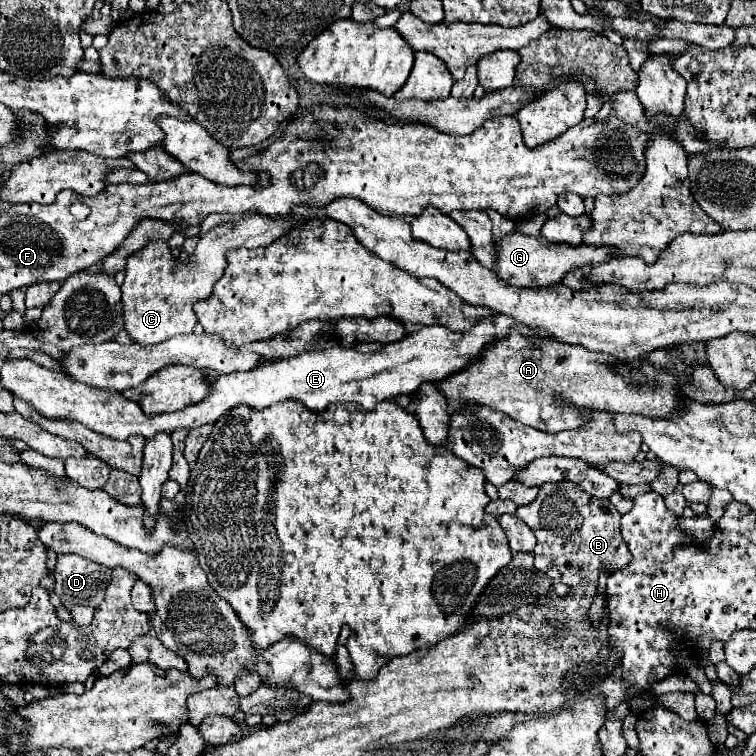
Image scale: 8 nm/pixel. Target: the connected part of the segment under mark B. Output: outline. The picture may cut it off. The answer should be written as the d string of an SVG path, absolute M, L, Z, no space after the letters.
M560 481L542 485L530 505L518 507L516 517L522 519L538 539L534 547L534 567L544 571L552 581L574 587L582 579L598 581L602 569L614 573L630 563L630 549L620 535L622 515L608 499L588 495L578 483Z

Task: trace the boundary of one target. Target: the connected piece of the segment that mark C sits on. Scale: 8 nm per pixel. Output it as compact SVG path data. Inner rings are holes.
M150 241L142 251L128 257L126 279L122 283L124 331L138 345L154 345L180 333L192 333L196 313L192 305L210 297L212 285L222 277L222 267L212 269L178 269L166 241Z

